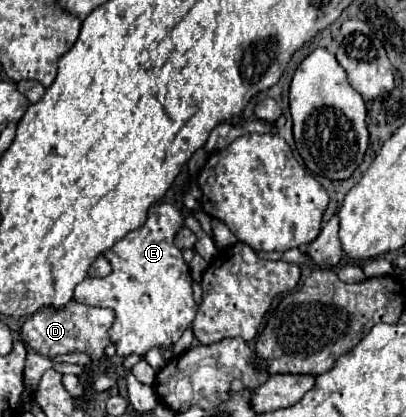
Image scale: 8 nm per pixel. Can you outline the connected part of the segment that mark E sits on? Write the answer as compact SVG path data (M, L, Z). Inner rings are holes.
M169 203L153 205L145 225L127 233L103 253L113 267L111 275L83 279L75 287L75 301L115 311L115 321L107 335L119 357L131 353L145 355L151 347L171 347L193 325L199 307L193 299L189 267L183 261L181 249L175 247L175 235L181 227L181 209Z

